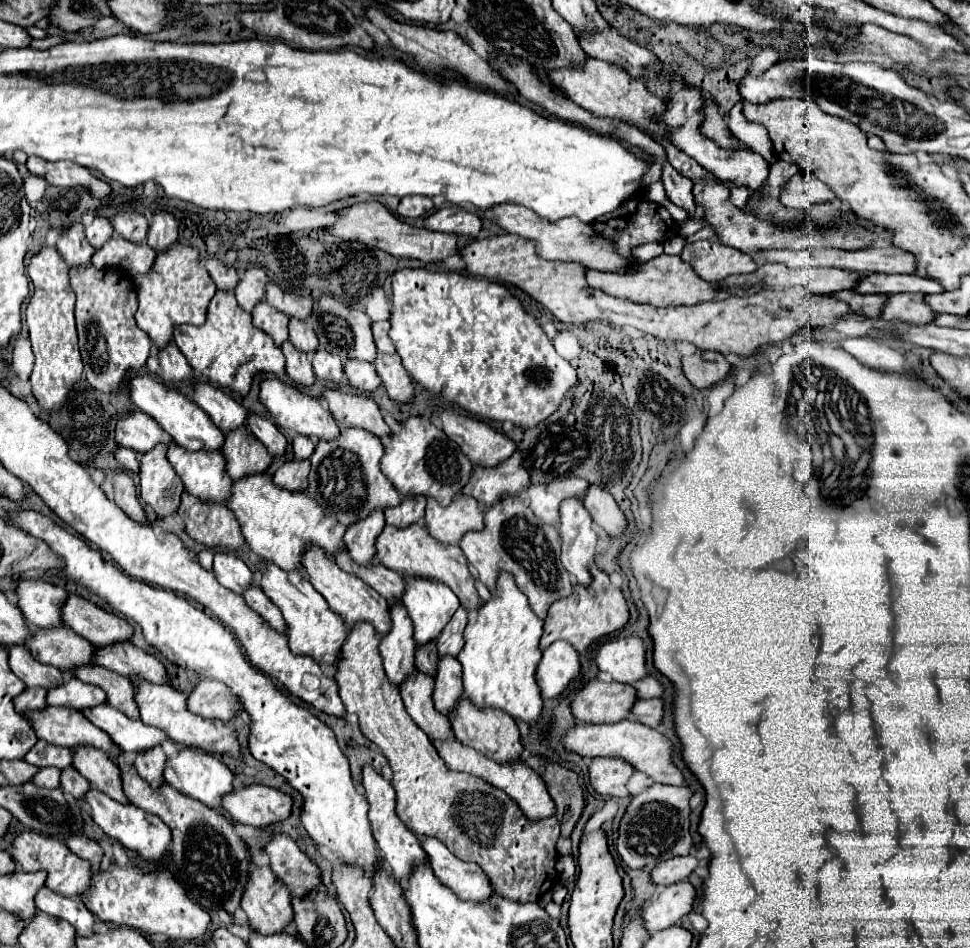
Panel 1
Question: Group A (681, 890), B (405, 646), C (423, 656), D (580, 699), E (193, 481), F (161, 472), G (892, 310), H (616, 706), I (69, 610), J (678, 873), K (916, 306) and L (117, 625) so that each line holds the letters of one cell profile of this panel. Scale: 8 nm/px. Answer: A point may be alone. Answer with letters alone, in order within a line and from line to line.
A
B
C
D H
E
F
G K
I L
J

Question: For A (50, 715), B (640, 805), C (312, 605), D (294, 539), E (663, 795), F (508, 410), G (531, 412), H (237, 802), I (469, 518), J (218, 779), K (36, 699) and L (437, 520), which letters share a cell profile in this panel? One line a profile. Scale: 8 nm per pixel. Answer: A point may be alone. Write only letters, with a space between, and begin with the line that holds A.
A
B E
C
D
F G
H
I L
J
K

